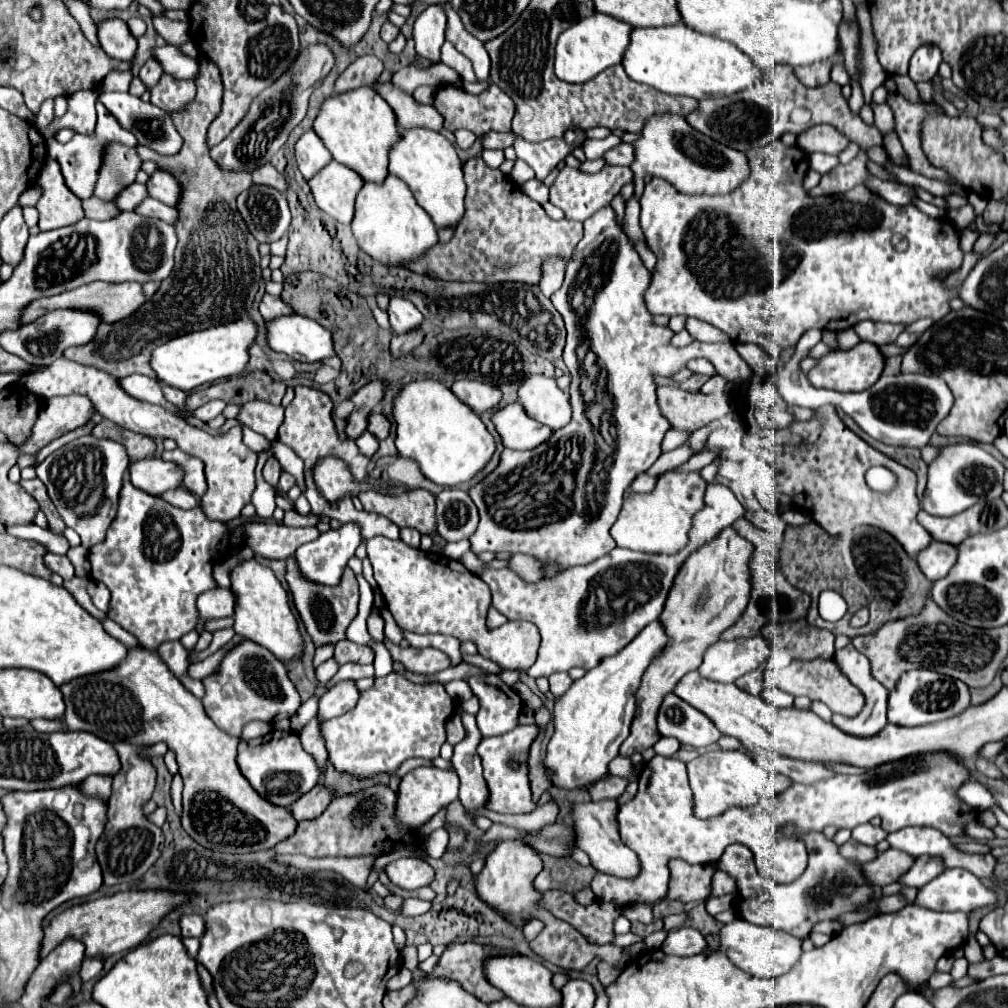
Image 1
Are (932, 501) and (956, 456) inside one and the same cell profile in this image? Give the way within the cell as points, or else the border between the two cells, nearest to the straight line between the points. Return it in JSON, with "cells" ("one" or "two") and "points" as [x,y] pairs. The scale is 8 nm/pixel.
{"cells":"one","points":[[946,478]]}

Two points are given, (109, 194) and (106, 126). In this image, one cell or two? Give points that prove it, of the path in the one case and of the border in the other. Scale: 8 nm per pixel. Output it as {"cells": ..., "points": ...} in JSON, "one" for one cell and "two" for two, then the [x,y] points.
{"cells":"two","points":[[94,196],[95,184],[100,172],[102,157],[104,157],[104,149],[113,144],[125,145],[131,148],[136,147]]}

